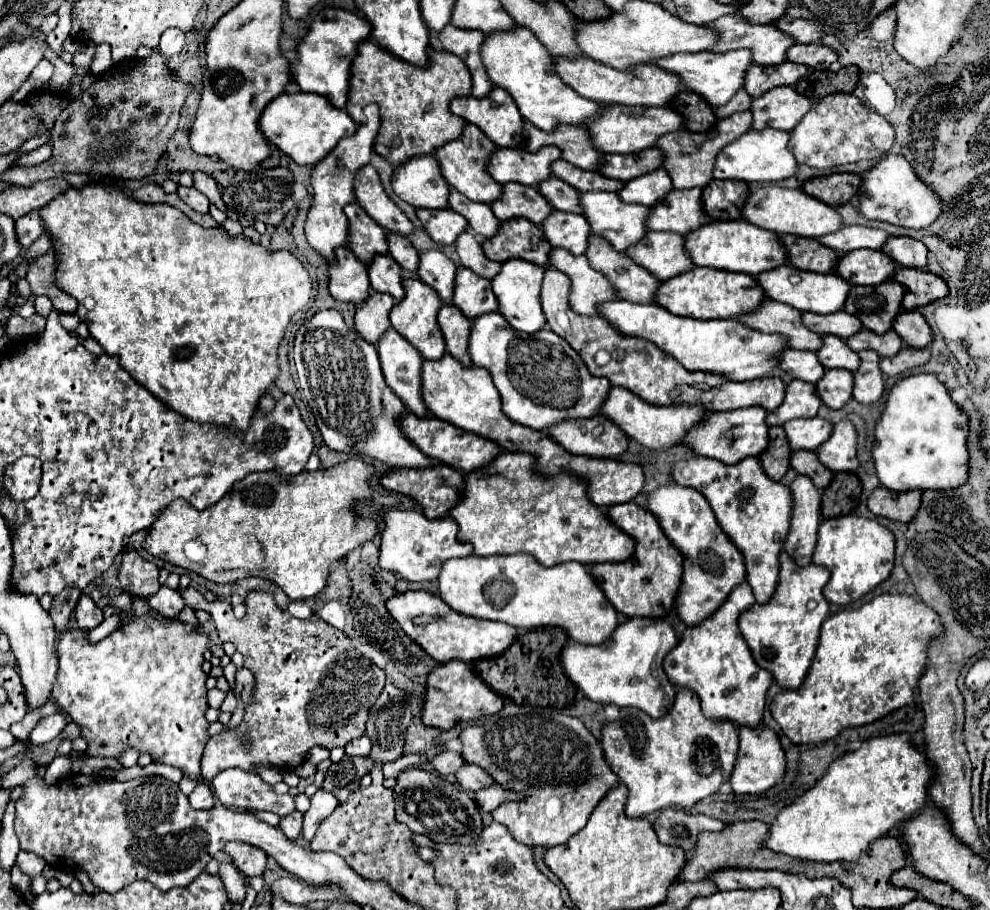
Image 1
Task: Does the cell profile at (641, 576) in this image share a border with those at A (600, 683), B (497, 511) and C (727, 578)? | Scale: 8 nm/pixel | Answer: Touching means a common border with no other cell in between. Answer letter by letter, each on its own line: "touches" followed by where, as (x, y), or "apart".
A: touches (645, 616)
B: touches (624, 533)
C: touches (674, 547)

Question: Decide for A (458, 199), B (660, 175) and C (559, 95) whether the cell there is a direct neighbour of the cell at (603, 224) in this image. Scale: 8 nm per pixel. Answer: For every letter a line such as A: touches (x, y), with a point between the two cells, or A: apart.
A: apart
B: touches (631, 202)
C: apart

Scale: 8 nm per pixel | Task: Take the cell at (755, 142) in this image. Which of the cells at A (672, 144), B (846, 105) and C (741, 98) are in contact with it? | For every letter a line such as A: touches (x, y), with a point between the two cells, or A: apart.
A: touches (723, 147)
B: touches (790, 150)
C: apart

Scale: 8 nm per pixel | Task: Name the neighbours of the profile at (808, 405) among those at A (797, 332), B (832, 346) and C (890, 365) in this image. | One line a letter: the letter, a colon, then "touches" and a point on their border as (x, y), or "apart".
A: apart
B: apart
C: apart

